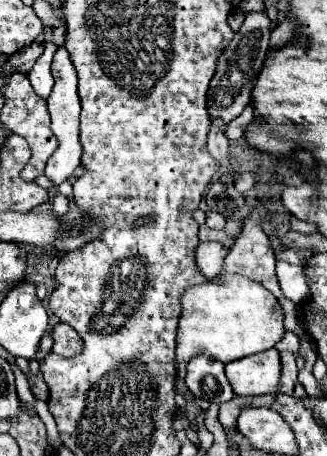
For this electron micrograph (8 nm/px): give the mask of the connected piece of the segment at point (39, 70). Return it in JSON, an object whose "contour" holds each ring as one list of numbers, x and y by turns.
{"contour":[[44,27,42,29,42,35,44,35,44,53,42,57,36,61,36,65,26,73,26,77,30,79,34,91,40,95,40,97,48,97,52,87,54,87,54,79,52,79,52,73,50,73,50,63,52,63,52,57,56,53,56,45,52,43,52,29,50,27]]}

